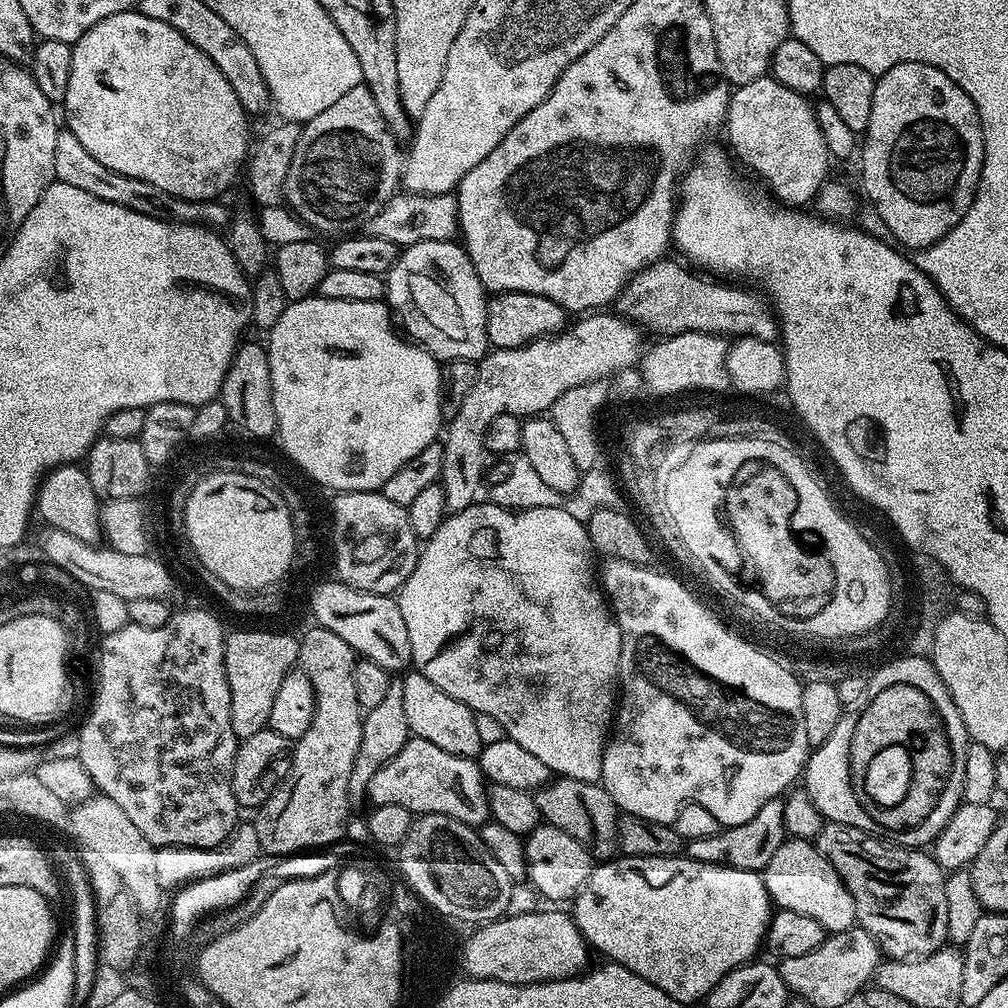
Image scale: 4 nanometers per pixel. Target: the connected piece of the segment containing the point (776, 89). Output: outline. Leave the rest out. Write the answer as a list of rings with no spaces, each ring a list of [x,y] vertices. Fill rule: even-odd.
[[[770,74],[754,78],[754,82],[737,84],[728,98],[727,128],[735,159],[740,159],[758,179],[765,180],[767,191],[779,203],[808,206],[815,201],[820,187],[829,179],[830,157],[809,97],[790,90],[790,86],[782,86]]]

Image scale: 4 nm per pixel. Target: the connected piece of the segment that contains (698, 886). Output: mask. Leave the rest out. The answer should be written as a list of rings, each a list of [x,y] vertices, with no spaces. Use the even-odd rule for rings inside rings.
[[[617,855],[615,858],[597,863],[592,869],[590,878],[581,888],[580,893],[574,898],[571,905],[570,915],[572,921],[578,926],[578,930],[584,935],[585,940],[593,949],[601,952],[601,957],[607,958],[611,963],[626,966],[634,974],[646,978],[658,990],[670,994],[681,1006],[688,1006],[695,1000],[703,1001],[708,992],[717,986],[719,980],[727,973],[734,970],[740,964],[751,961],[756,951],[762,948],[766,940],[768,921],[772,918],[774,905],[768,899],[768,891],[764,885],[764,877],[760,872],[750,870],[738,870],[737,868],[727,868],[725,864],[707,864],[697,860],[688,859],[687,855],[667,856],[666,858],[654,858],[653,856],[625,856]]]

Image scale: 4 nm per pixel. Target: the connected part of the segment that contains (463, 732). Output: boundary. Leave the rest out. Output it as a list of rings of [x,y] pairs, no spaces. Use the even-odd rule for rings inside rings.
[[[409,671],[403,682],[402,702],[406,709],[408,731],[412,736],[426,738],[426,742],[434,742],[434,746],[442,746],[442,750],[450,754],[479,757],[482,743],[475,722],[476,713],[471,708],[434,686],[434,682],[426,679],[421,672]]]

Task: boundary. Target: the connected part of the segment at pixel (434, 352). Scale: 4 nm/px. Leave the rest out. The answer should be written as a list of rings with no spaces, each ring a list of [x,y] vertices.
[[[455,239],[409,244],[386,273],[386,303],[399,327],[440,362],[484,359],[490,348],[486,334],[489,299],[472,259]]]

